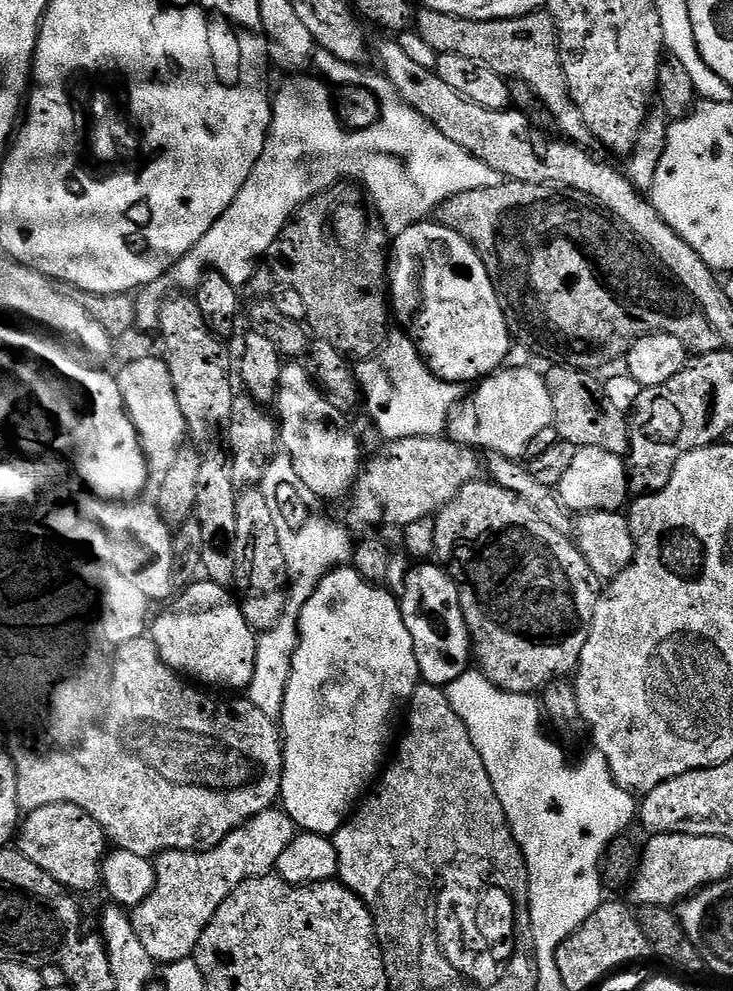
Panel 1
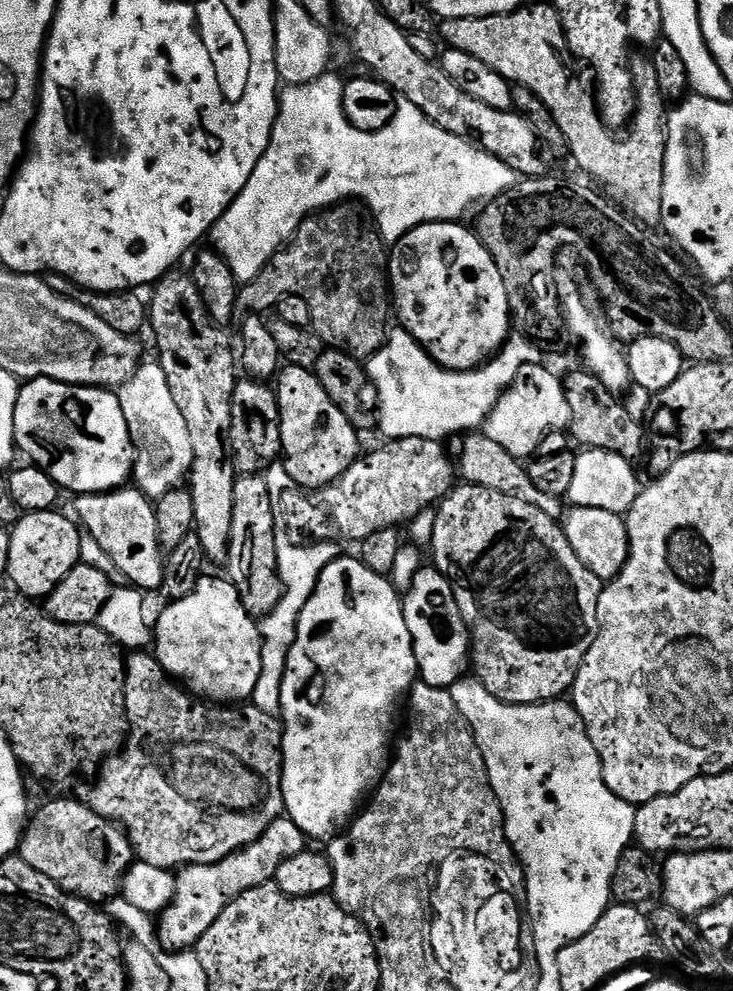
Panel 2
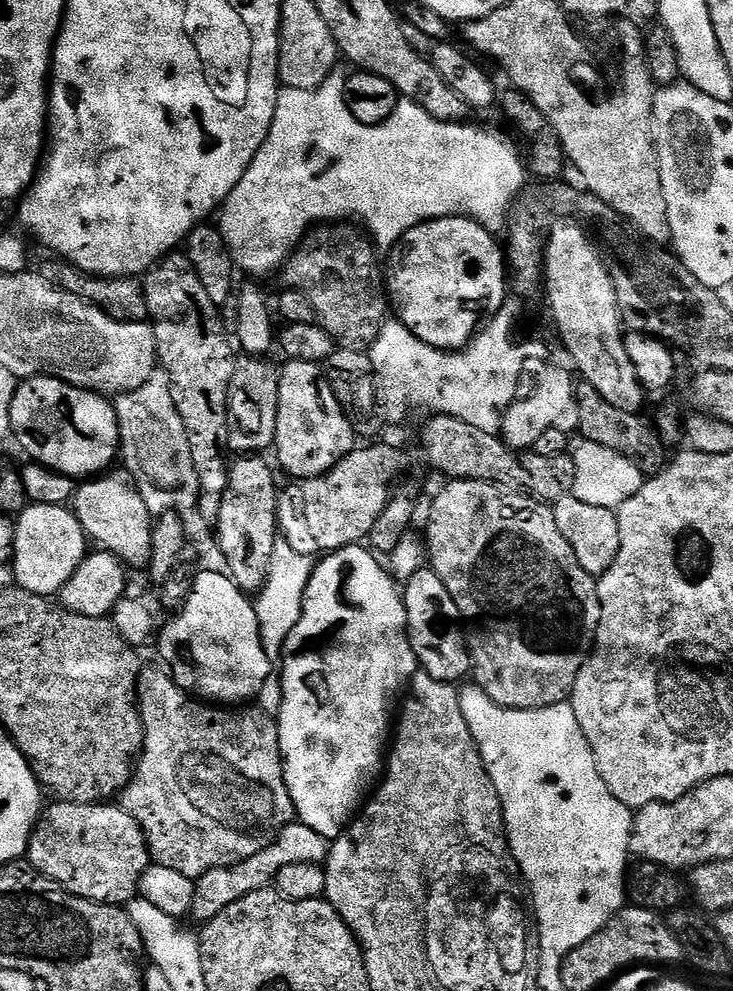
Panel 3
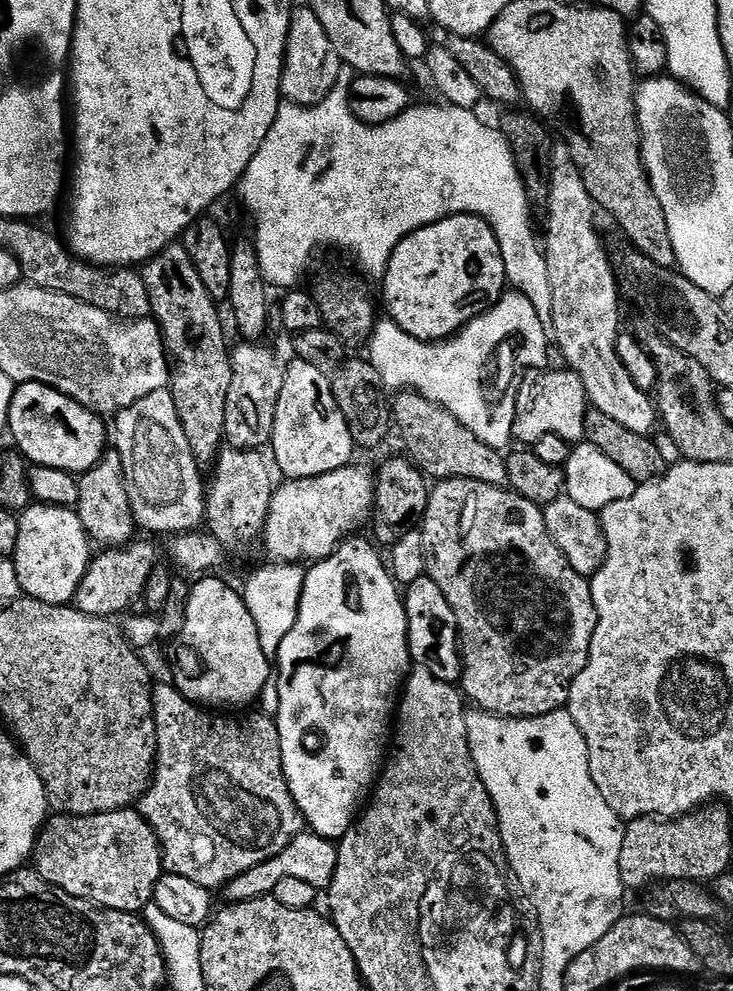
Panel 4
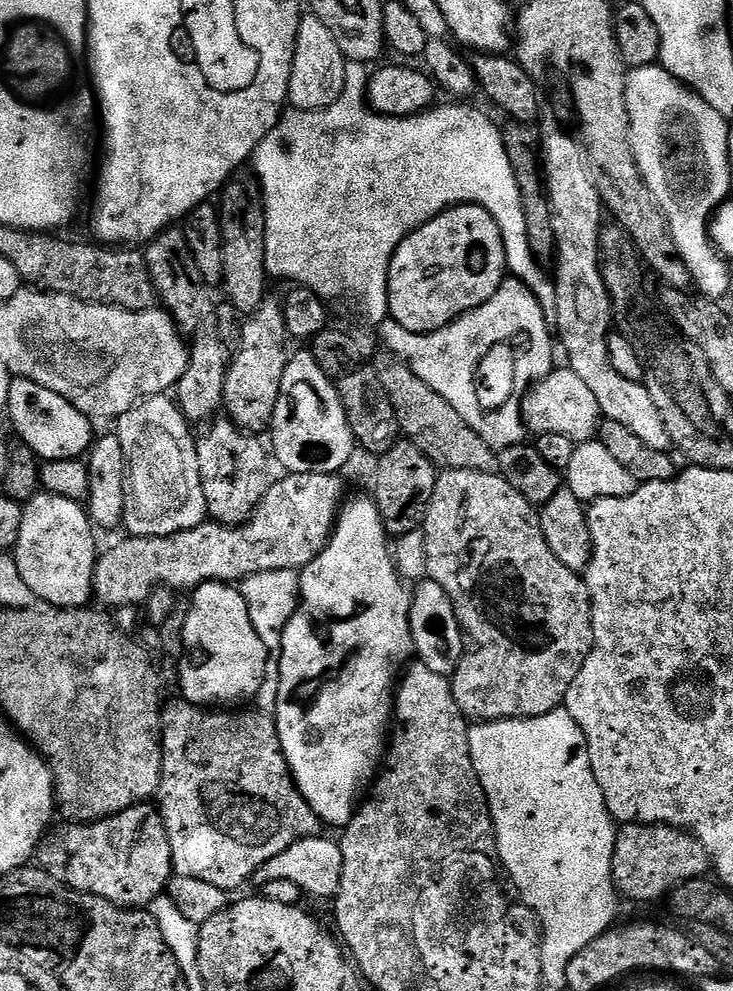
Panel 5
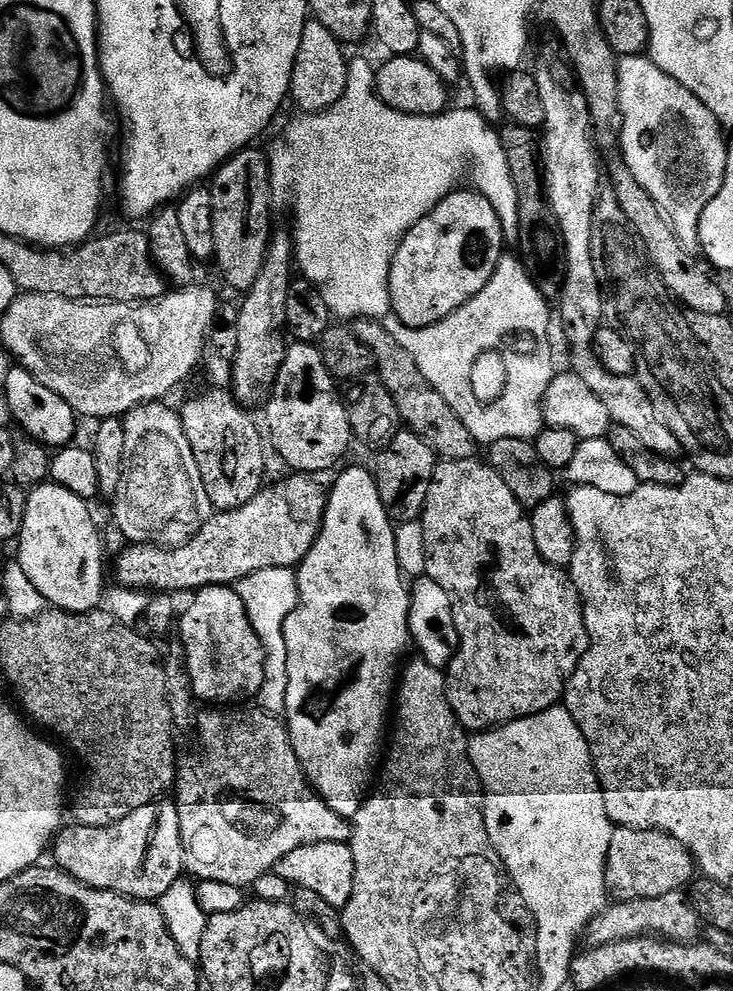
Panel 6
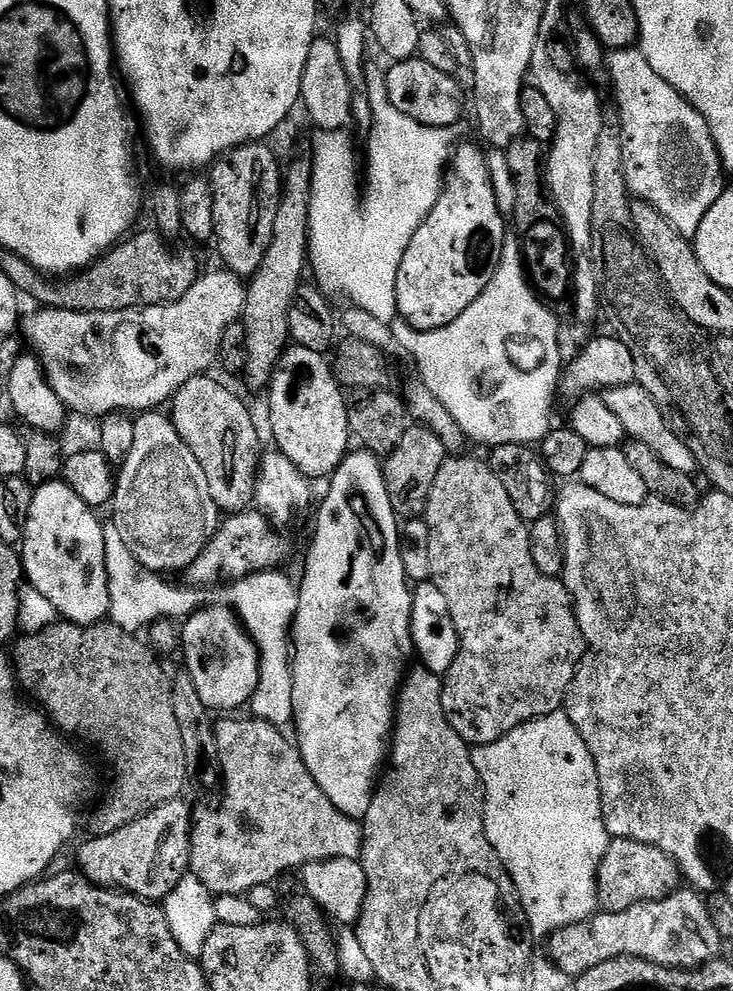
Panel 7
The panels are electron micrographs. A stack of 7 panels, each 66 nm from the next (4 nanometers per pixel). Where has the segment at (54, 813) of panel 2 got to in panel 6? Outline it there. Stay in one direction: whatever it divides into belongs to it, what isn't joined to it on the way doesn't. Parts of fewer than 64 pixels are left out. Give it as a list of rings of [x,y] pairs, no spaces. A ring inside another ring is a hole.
[[[159,803],[146,807],[132,808],[116,824],[103,827],[86,827],[81,824],[63,827],[53,839],[50,852],[53,852],[55,865],[75,880],[103,892],[114,892],[132,900],[159,901],[177,883],[184,872],[184,848],[181,846],[181,830],[175,807],[168,804],[164,812]]]

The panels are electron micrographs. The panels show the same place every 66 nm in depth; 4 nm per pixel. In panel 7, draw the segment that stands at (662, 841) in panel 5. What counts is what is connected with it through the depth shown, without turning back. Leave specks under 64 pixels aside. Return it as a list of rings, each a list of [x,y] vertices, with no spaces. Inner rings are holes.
[[[613,839],[596,874],[596,903],[603,911],[630,910],[639,900],[661,900],[682,884],[680,867],[665,852],[637,840]]]

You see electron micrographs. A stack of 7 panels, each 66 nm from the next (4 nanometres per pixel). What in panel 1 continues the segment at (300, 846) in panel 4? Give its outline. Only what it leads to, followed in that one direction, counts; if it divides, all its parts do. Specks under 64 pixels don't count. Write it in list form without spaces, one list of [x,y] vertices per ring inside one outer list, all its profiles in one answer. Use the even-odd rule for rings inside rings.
[[[271,808],[248,820],[243,828],[236,828],[217,848],[208,852],[164,852],[163,855],[155,857],[156,892],[158,897],[160,896],[161,904],[160,932],[140,932],[142,946],[146,946],[146,954],[150,954],[150,958],[160,966],[189,959],[199,949],[202,934],[216,917],[216,911],[245,881],[269,875],[275,869],[278,858],[297,834],[298,829],[287,812],[280,808]]]

